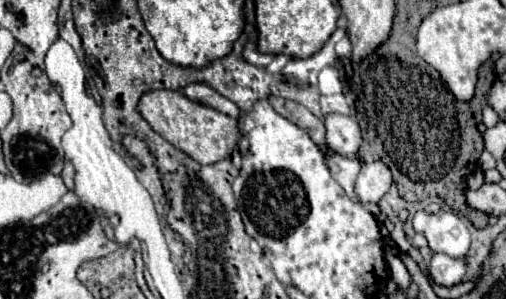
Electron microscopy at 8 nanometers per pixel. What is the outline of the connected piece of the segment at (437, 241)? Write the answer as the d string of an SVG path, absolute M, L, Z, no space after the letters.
M418 210L414 214L414 230L426 236L428 246L434 252L462 258L470 250L468 228L450 210L438 210L434 214L430 214L428 210Z

